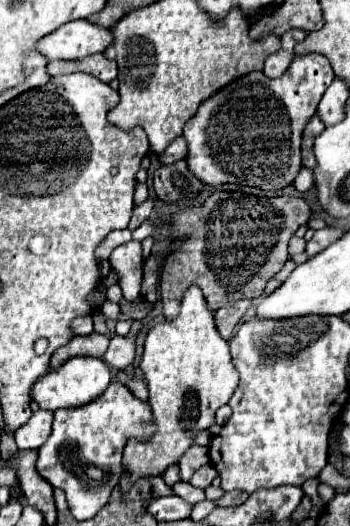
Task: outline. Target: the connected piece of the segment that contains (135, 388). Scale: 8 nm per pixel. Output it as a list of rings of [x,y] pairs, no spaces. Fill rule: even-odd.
[[[120,370],[116,378],[118,378],[118,382],[126,384],[126,386],[128,386],[128,388],[130,388],[130,390],[140,398],[140,400],[144,400],[144,402],[148,400],[148,388],[146,388],[146,384],[144,384],[142,380],[136,380],[136,378],[128,376],[124,370]]]

